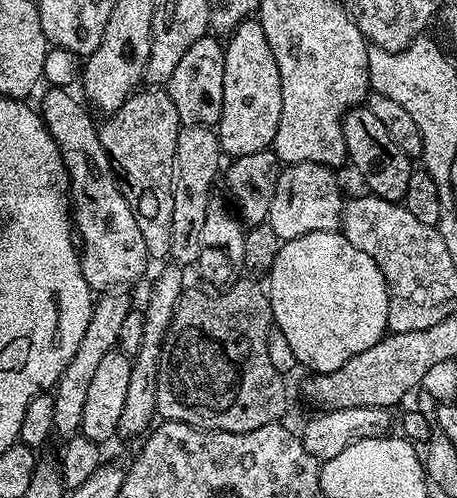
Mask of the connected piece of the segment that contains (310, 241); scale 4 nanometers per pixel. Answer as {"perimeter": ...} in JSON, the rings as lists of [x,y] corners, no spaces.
{"perimeter":[[[340,230],[307,233],[303,237],[286,239],[275,257],[275,265],[267,276],[269,304],[273,310],[274,324],[281,330],[283,337],[291,344],[298,364],[310,367],[310,372],[322,375],[339,369],[355,353],[371,349],[387,334],[389,326],[389,290],[383,273],[363,249],[355,249],[351,241]]]}

